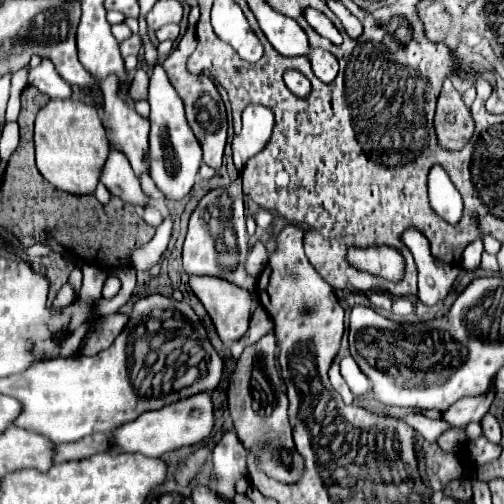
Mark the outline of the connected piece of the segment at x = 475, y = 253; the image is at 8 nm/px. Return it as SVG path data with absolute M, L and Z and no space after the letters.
M480 240L470 242L470 244L464 248L464 252L462 252L462 266L464 266L466 270L478 268L478 266L480 266L480 256L482 256L482 252L484 252L484 248L482 248L482 242L480 242Z

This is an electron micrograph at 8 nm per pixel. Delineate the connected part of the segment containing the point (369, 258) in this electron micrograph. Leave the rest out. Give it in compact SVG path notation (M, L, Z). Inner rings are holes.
M350 246L346 254L348 264L360 272L368 272L374 276L380 276L390 282L400 282L404 278L404 258L396 248L390 246L372 246L372 248L360 248Z

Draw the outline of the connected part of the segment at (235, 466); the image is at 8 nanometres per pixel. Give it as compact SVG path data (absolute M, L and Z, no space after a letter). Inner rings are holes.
M234 430L224 432L222 440L212 450L214 460L214 472L218 476L216 492L220 492L224 498L234 496L234 482L244 476L244 460L246 450L240 444L240 438L234 434Z

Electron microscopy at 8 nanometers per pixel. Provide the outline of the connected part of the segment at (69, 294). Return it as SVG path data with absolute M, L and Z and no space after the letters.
M64 284L64 286L60 288L60 292L58 292L58 296L56 296L56 300L54 300L52 306L66 306L66 304L72 304L74 300L76 300L76 290L74 290L74 286L72 286L72 284Z

